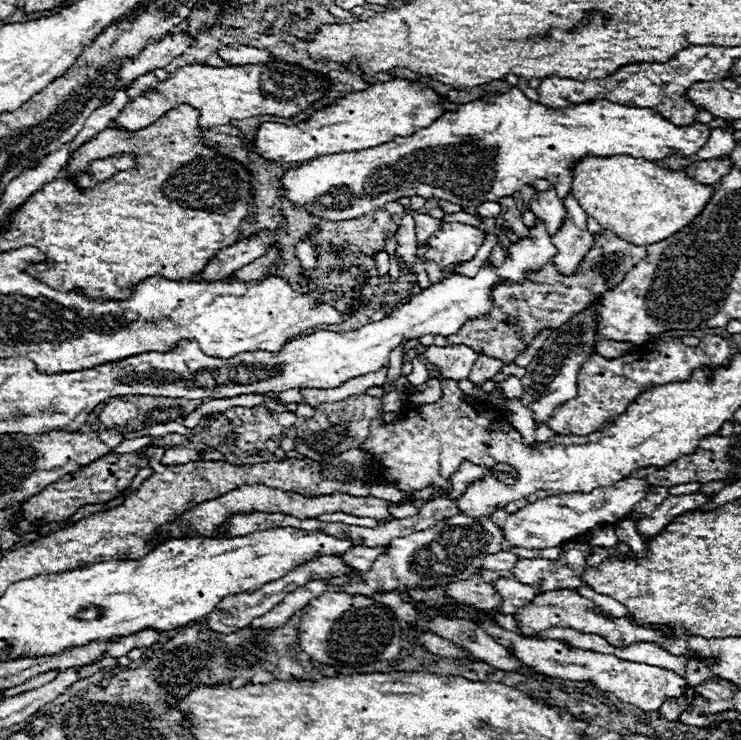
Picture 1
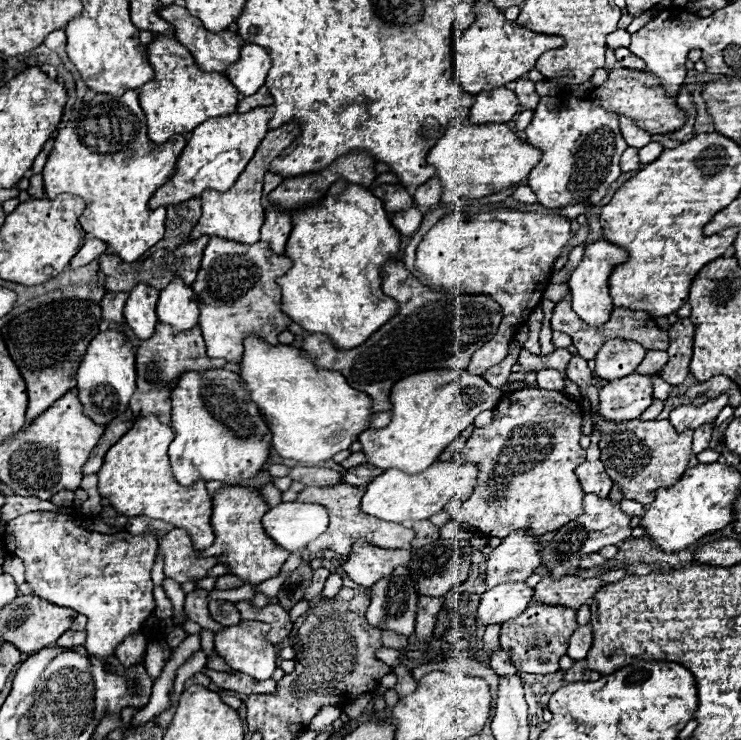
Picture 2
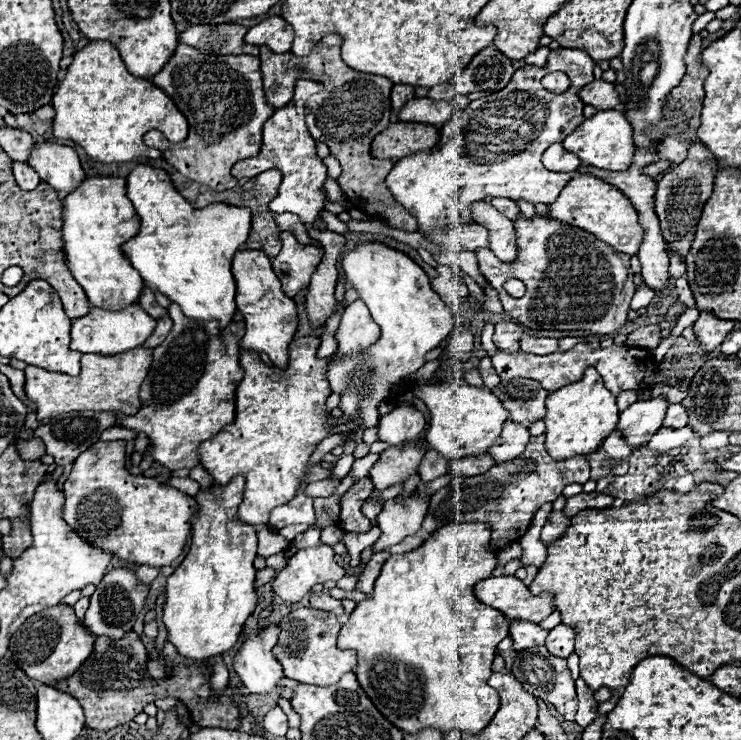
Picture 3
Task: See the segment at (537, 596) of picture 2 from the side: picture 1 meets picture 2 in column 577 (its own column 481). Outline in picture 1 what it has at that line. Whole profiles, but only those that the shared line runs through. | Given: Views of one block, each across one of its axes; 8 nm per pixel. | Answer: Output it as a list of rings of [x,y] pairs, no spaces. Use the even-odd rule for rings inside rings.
[[[482,576],[470,578],[470,580],[460,580],[452,582],[446,588],[446,594],[456,598],[458,602],[476,606],[480,610],[496,610],[502,604],[502,596],[496,592],[492,582],[484,582]]]

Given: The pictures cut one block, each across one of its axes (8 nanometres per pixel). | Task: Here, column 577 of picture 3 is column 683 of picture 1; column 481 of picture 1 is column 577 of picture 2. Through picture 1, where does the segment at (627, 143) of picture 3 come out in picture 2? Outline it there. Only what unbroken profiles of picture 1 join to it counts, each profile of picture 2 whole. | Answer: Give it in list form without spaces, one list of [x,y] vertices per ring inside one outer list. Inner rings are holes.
[[[574,96],[541,97],[534,110],[534,118],[526,128],[526,140],[542,150],[542,160],[532,168],[528,186],[536,192],[538,202],[550,208],[562,208],[568,204],[598,204],[606,196],[612,182],[616,182],[622,174],[620,156],[628,148],[618,128],[618,114],[606,112],[596,104]]]

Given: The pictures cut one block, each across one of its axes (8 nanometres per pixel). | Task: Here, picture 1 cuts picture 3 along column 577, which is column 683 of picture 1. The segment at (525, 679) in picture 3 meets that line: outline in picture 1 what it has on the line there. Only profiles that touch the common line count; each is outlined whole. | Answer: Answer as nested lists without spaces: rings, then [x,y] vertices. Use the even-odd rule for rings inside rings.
[[[666,700],[662,706],[660,706],[660,714],[664,716],[664,718],[670,718],[670,720],[678,720],[680,718],[680,714],[682,714],[682,710],[684,710],[684,702],[682,700]]]

